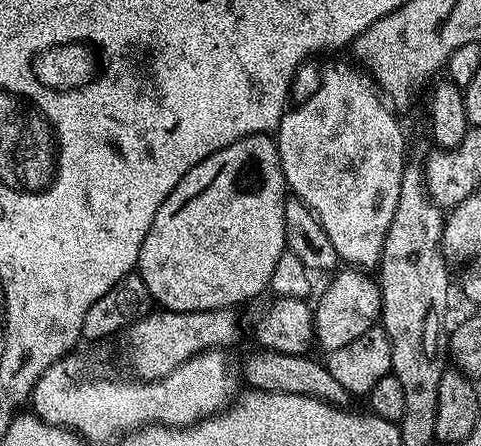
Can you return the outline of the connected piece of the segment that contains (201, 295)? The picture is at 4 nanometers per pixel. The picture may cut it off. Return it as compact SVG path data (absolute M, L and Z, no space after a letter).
M273 135L245 136L224 146L224 150L204 158L204 162L192 166L192 170L188 170L188 174L184 174L184 178L180 178L176 190L172 190L172 194L168 194L168 198L164 198L160 210L156 210L156 218L152 218L152 226L140 246L136 271L144 278L144 286L148 286L148 294L154 300L155 305L168 312L211 312L217 308L234 308L239 306L238 304L246 304L249 300L256 299L262 291L265 293L270 286L272 270L276 270L276 262L280 262L282 253L287 251L286 235L284 234L284 206L287 199L286 179L282 173L278 145Z

